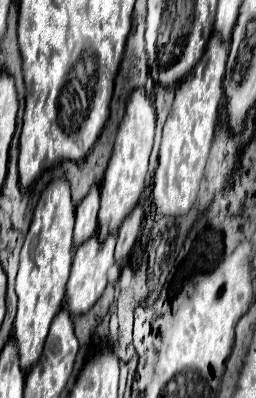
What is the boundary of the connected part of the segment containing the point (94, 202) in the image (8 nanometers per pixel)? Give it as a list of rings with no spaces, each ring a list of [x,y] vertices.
[[[94,186],[88,196],[76,208],[76,228],[74,228],[74,246],[84,244],[98,230],[98,208],[100,208],[100,190]]]

